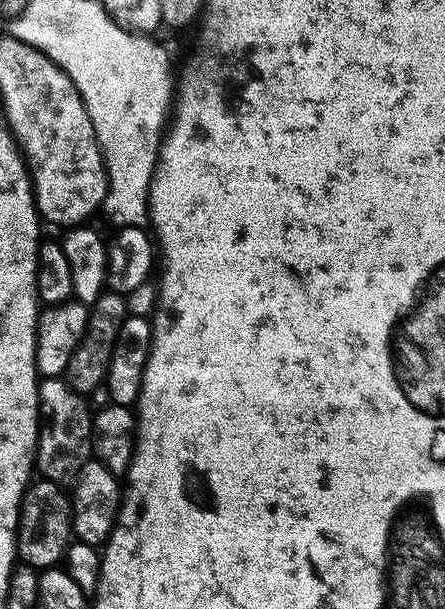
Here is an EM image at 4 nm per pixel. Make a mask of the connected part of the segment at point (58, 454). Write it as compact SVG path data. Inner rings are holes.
M43 379L38 385L38 455L36 468L54 484L69 485L91 459L92 408L85 404L83 393L74 392L65 379Z

